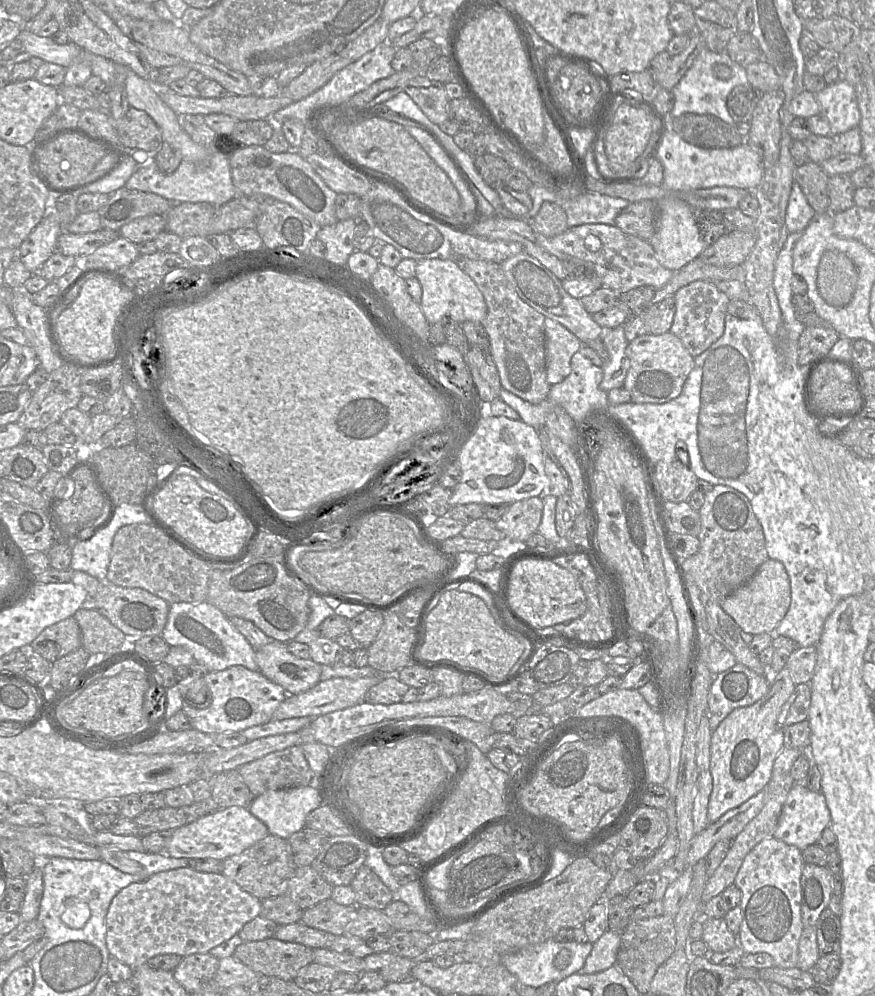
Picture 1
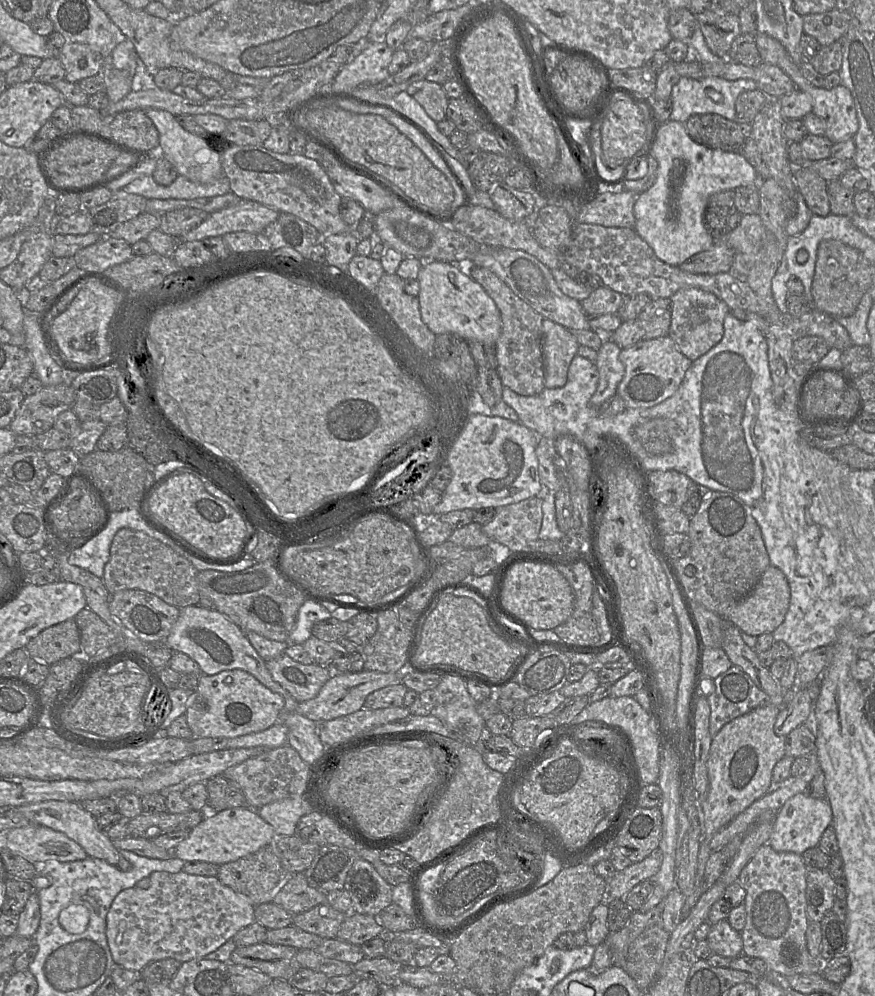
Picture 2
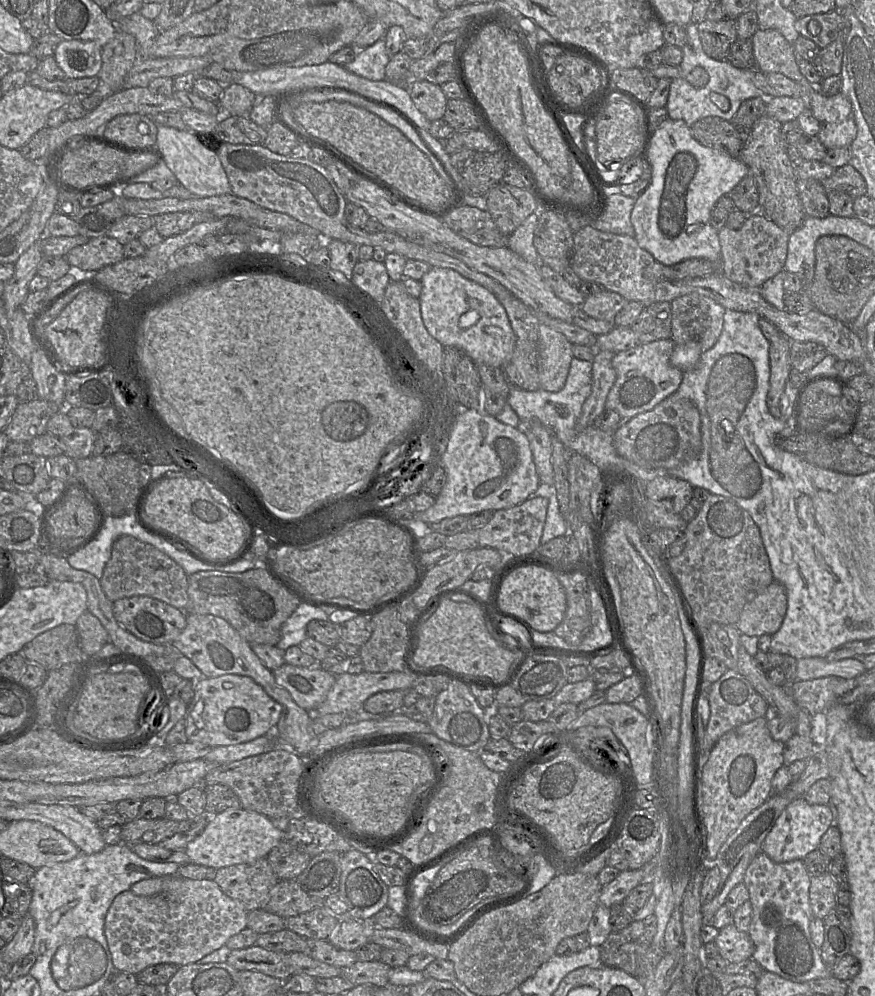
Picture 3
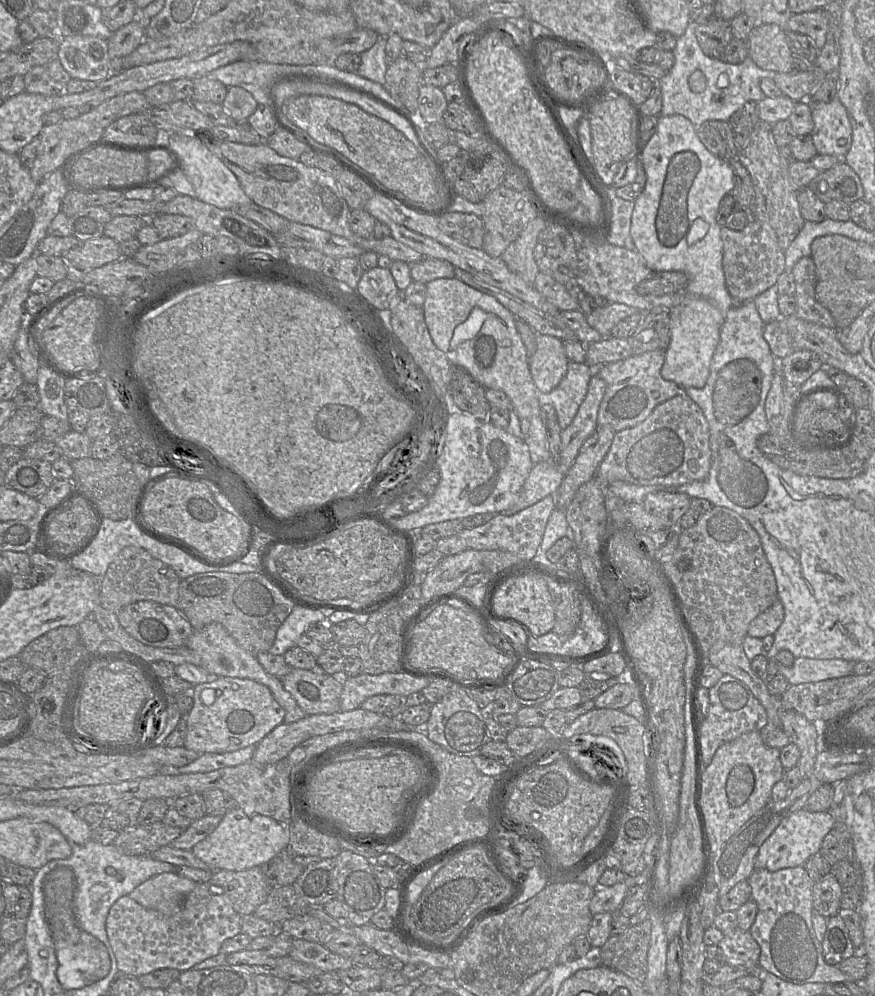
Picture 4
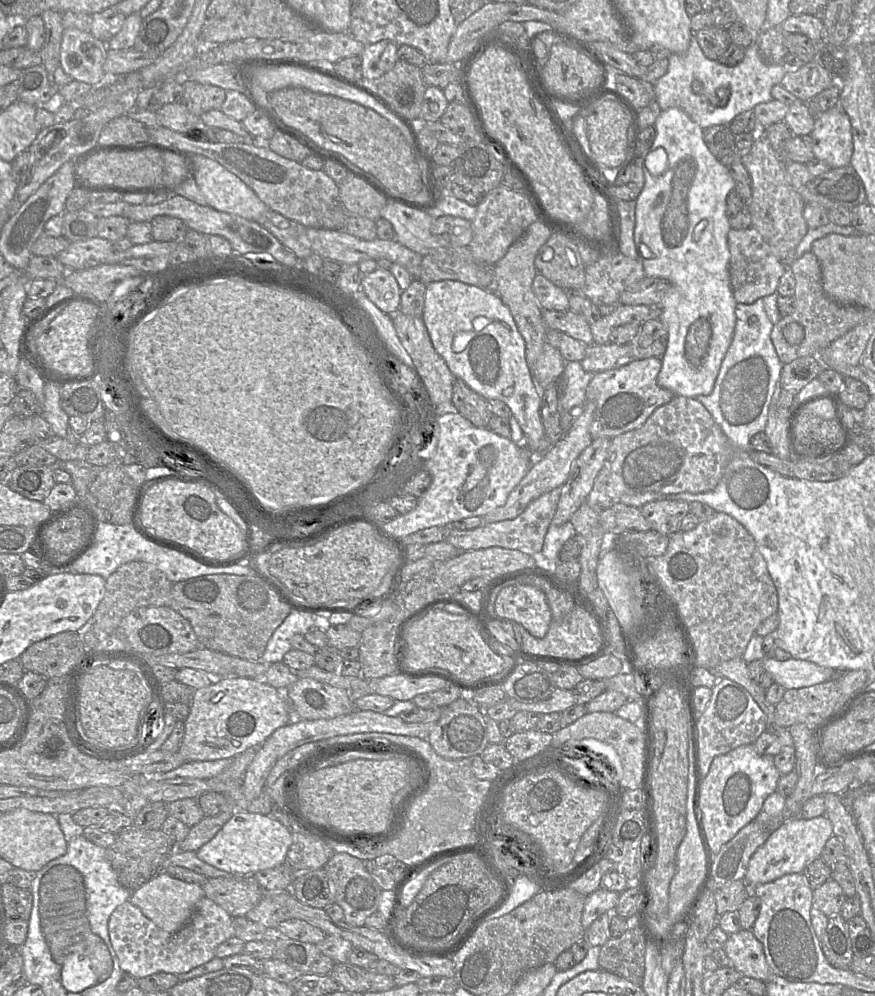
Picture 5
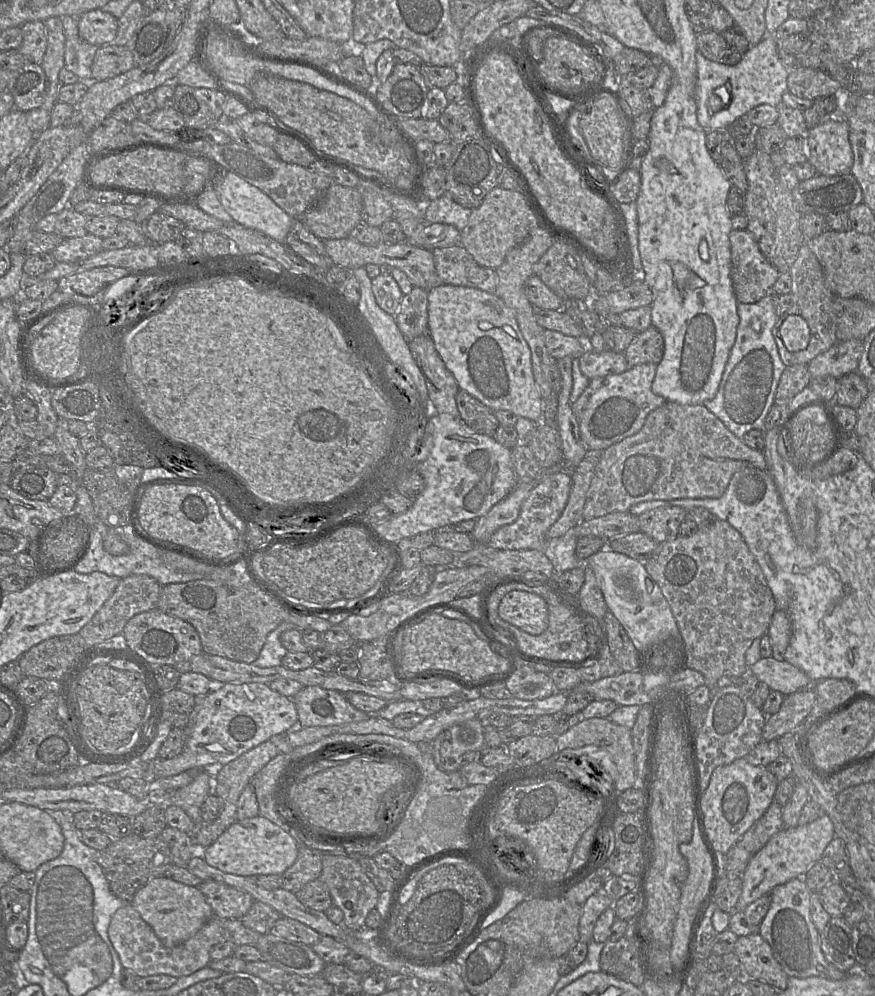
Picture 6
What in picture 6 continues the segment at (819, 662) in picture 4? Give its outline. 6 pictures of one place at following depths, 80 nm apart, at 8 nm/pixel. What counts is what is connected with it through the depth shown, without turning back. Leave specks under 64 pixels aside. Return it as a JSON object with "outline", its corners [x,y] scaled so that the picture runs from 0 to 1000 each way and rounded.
{"outline":[[[882,659],[870,661],[856,671],[867,685],[877,687],[880,693],[890,694],[896,699],[927,691],[929,686],[913,671],[897,663],[889,664]]]}

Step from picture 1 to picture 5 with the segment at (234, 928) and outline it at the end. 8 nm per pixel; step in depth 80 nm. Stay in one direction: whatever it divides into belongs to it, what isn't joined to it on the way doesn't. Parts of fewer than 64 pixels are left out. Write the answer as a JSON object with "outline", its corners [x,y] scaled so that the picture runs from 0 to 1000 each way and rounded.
{"outline":[[[235,900],[226,906],[216,926],[200,937],[179,931],[146,904],[127,918],[123,938],[137,973],[157,984],[183,976],[200,979],[216,976],[246,962],[247,952],[269,941],[266,922]]]}

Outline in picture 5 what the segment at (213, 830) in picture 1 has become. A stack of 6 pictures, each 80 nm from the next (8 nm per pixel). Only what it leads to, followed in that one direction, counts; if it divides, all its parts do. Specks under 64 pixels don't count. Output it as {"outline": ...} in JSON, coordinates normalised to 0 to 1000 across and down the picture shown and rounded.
{"outline":[[[270,812],[248,837],[224,854],[224,858],[266,881],[281,881],[323,867],[333,847],[333,833],[313,820]]]}

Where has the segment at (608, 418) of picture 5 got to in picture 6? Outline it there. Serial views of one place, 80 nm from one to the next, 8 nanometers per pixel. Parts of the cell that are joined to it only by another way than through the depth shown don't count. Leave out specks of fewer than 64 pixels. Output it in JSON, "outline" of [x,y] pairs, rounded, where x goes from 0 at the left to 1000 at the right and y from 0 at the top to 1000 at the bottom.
{"outline":[[[737,364],[719,368],[710,376],[674,382],[659,403],[653,407],[662,426],[663,440],[672,452],[689,453],[727,436],[739,418],[762,403],[745,393],[750,370],[751,365]]]}

